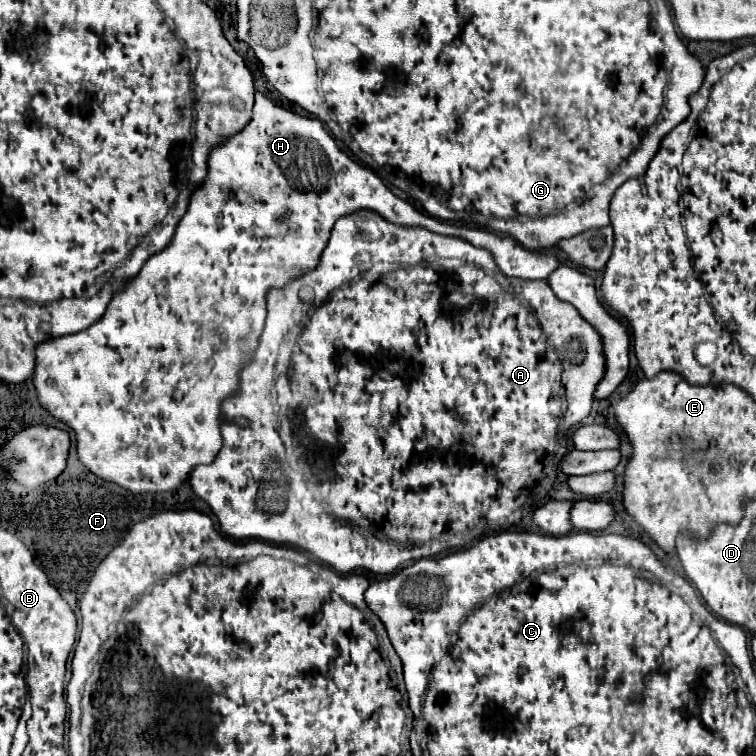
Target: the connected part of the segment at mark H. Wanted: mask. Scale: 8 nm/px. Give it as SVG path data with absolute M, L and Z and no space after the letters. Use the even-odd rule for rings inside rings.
M256 92L256 104L254 104L254 114L252 120L234 136L230 136L228 140L220 142L220 146L214 146L212 152L208 154L208 174L204 178L204 182L192 192L190 196L190 204L186 214L182 216L182 220L176 226L174 238L172 242L150 256L150 260L146 260L146 264L140 270L140 278L134 276L130 280L126 280L124 290L116 292L104 312L104 316L98 320L98 324L92 324L90 328L64 336L64 338L54 338L54 340L64 340L64 342L40 342L36 346L36 368L34 368L34 376L32 376L32 384L34 390L38 394L38 402L40 406L52 414L58 422L64 422L76 436L76 452L80 462L98 478L106 480L106 482L114 482L134 494L146 494L146 492L168 492L174 490L178 486L182 486L190 472L200 466L200 464L210 464L218 450L222 448L222 434L220 434L220 424L222 424L222 416L220 416L220 406L224 402L224 398L228 398L232 392L238 392L239 389L239 373L241 371L240 352L248 351L253 347L253 353L258 345L258 338L264 328L264 320L266 320L266 294L272 288L284 288L288 286L290 280L304 276L306 272L312 272L312 268L318 266L320 256L328 244L330 238L330 230L336 224L338 218L348 216L352 212L358 210L372 210L378 216L384 216L384 220L396 224L396 226L410 226L410 228L426 228L430 232L436 234L444 234L444 236L454 236L454 238L462 238L468 240L472 246L484 248L488 252L492 252L500 272L504 276L514 276L514 278L522 278L522 280L546 280L556 268L558 268L558 258L550 252L534 252L534 250L526 250L522 244L518 244L514 238L508 236L496 236L494 232L488 232L484 228L468 228L468 226L456 226L456 224L448 224L442 220L436 220L428 214L418 212L412 204L400 200L398 196L394 196L386 184L366 166L360 166L358 162L354 162L352 158L348 158L348 154L344 154L342 150L338 150L334 138L322 128L322 122L318 118L308 118L308 116L300 116L294 114L282 106L276 106L270 98L266 98L264 94ZM218 346L226 346L226 352L216 354Z

